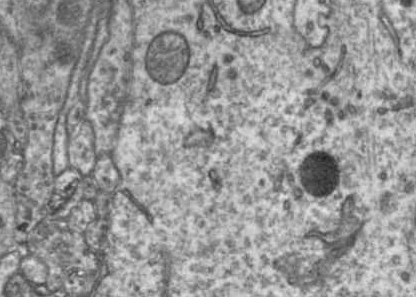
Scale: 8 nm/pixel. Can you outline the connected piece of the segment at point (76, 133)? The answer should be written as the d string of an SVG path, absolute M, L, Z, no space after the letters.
M87 119L69 134L69 166L79 171L83 177L92 174L97 161L94 140L94 130Z

